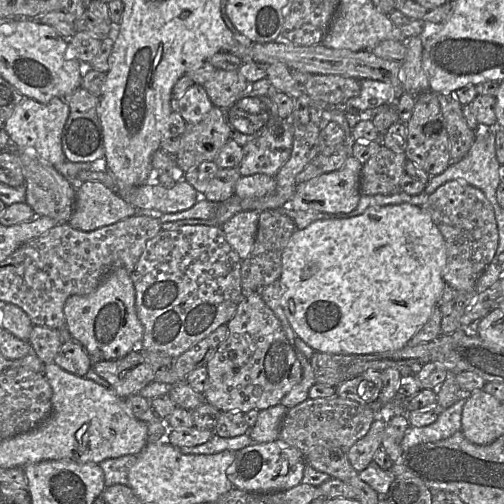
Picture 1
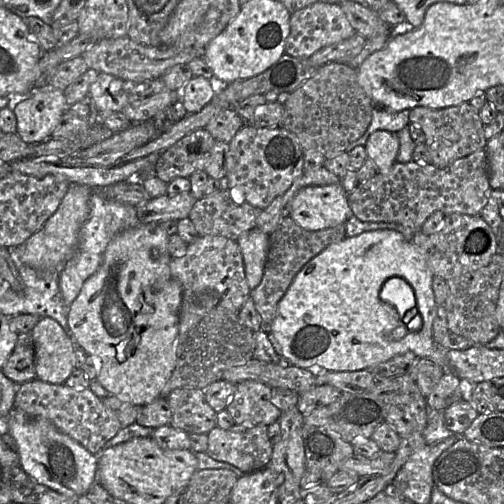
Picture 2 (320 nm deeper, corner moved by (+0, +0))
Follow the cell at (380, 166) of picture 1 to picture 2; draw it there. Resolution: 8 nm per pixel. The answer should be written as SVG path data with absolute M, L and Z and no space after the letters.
M480 149L443 168L413 160L408 163L396 161L387 172L378 172L371 179L358 183L348 194L348 200L352 215L363 222L392 222L416 232L421 230L425 220L435 211L441 211L445 216L453 213L480 215L491 190L486 149Z

